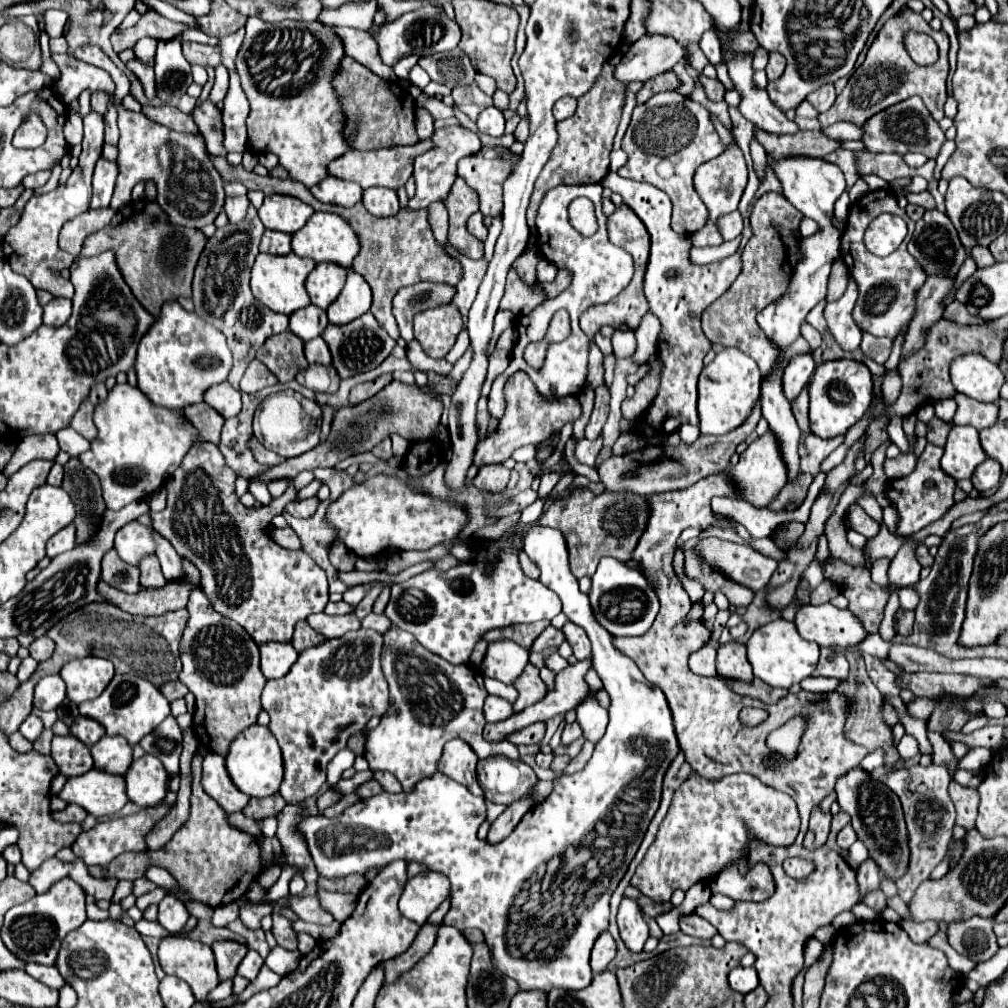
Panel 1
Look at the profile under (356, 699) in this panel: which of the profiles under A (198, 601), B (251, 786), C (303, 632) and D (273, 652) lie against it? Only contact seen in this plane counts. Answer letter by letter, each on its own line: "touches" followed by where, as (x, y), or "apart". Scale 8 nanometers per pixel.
A: touches (261, 693)
B: touches (281, 755)
C: touches (313, 646)
D: touches (287, 673)

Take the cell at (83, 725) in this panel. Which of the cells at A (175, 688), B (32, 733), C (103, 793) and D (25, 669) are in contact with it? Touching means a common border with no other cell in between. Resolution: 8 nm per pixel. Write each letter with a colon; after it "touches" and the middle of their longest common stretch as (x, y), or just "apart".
A: apart
B: apart
C: apart
D: apart

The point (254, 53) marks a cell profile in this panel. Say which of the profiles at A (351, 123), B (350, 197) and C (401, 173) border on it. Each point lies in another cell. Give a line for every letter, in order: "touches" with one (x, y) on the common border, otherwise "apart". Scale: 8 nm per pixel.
A: touches (340, 104)
B: touches (319, 181)
C: touches (334, 160)

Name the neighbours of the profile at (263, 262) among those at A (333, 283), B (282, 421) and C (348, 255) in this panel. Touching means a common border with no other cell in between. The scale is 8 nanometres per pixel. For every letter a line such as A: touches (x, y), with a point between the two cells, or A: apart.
A: touches (305, 287)
B: apart
C: touches (304, 257)

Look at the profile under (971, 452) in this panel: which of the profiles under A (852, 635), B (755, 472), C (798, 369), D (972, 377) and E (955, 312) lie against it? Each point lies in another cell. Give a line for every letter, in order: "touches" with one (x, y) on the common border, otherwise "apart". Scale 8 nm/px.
A: apart
B: apart
C: apart
D: apart
E: apart

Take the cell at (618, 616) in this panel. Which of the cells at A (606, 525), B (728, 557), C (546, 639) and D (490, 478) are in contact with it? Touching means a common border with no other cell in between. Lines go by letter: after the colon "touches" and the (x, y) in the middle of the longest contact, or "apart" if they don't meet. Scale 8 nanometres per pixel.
A: touches (604, 556)
B: apart
C: apart
D: apart

